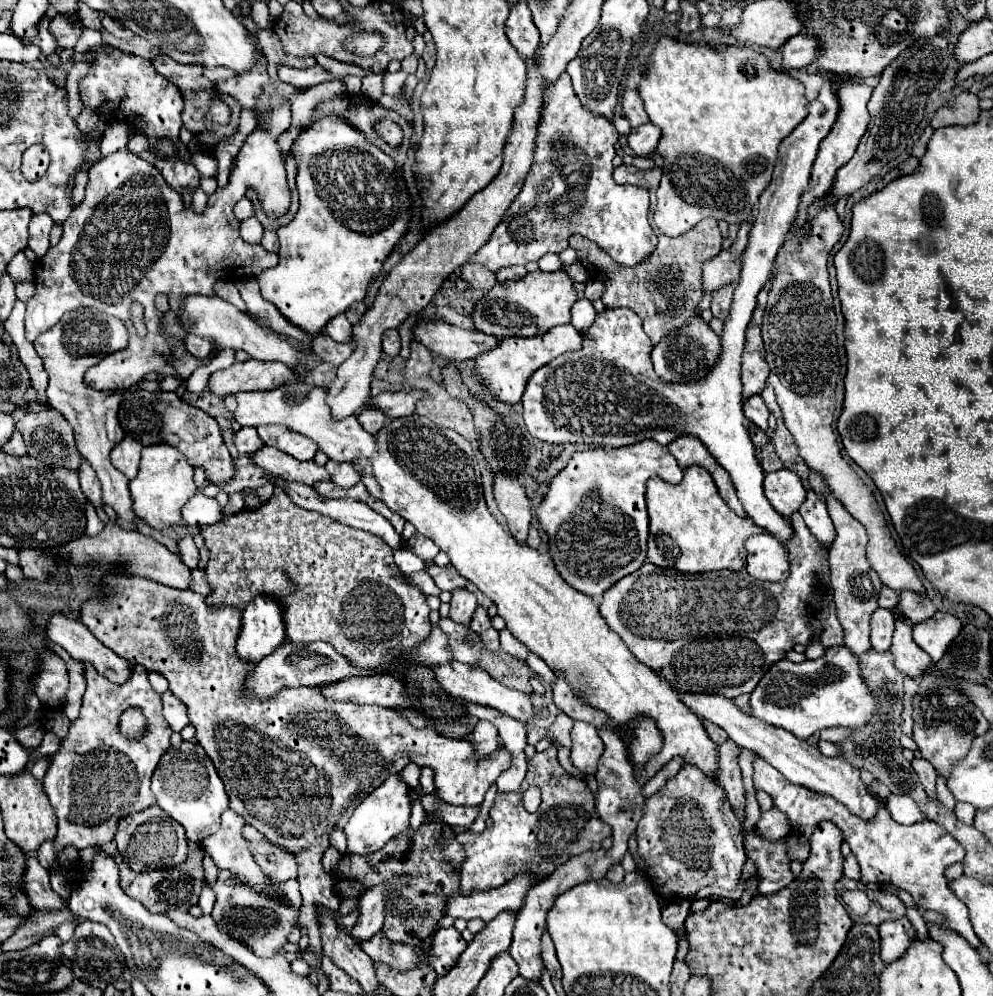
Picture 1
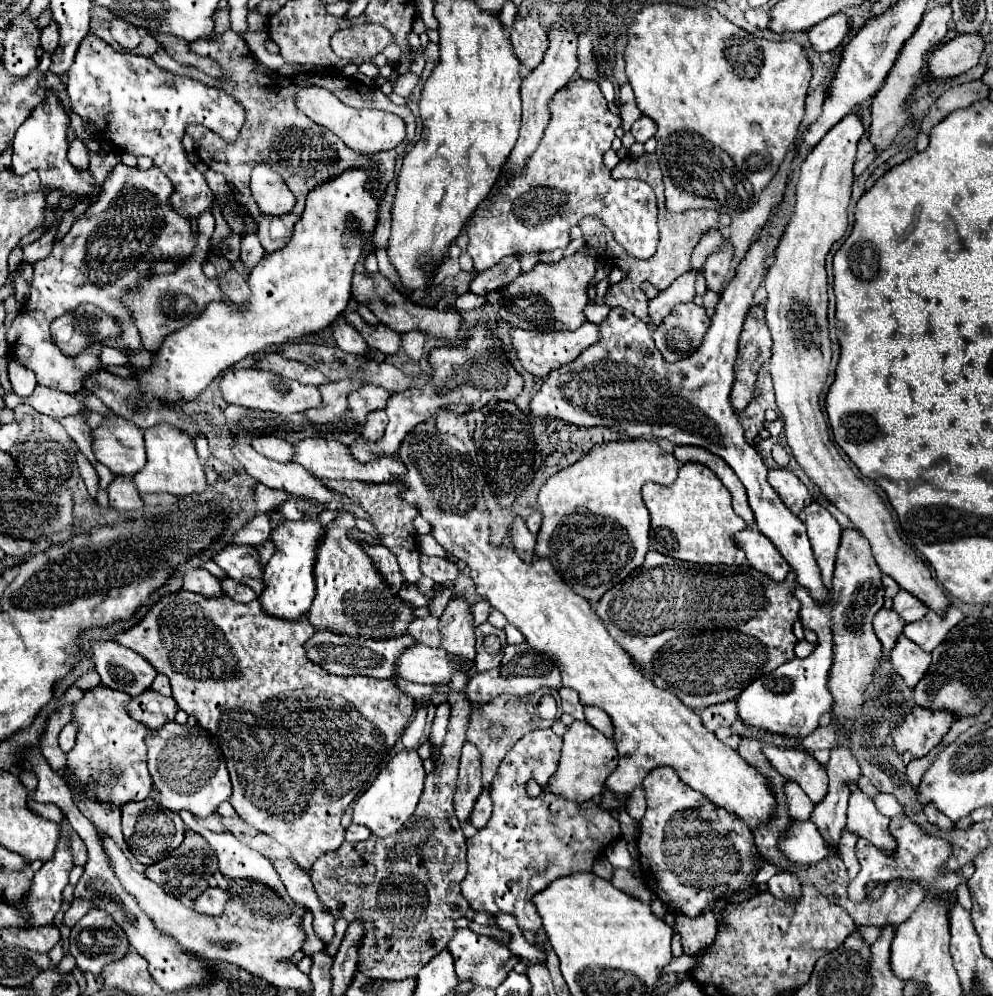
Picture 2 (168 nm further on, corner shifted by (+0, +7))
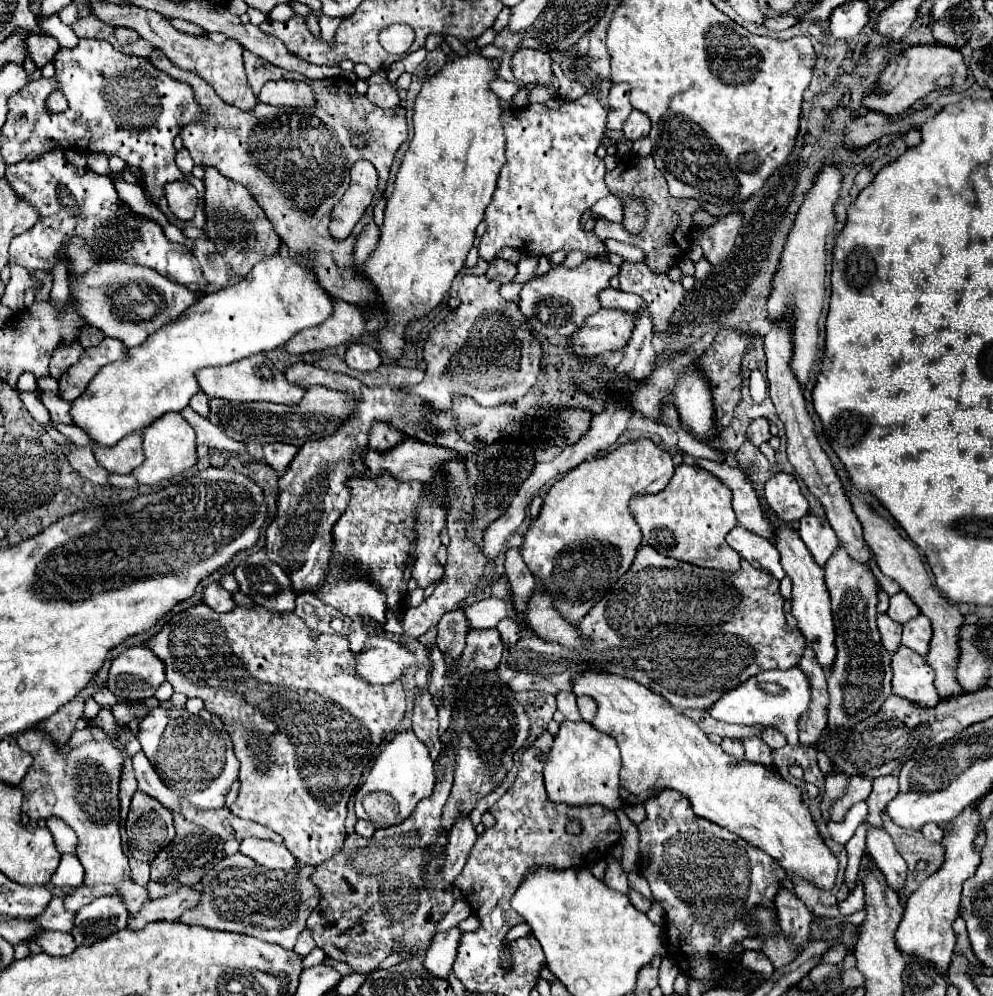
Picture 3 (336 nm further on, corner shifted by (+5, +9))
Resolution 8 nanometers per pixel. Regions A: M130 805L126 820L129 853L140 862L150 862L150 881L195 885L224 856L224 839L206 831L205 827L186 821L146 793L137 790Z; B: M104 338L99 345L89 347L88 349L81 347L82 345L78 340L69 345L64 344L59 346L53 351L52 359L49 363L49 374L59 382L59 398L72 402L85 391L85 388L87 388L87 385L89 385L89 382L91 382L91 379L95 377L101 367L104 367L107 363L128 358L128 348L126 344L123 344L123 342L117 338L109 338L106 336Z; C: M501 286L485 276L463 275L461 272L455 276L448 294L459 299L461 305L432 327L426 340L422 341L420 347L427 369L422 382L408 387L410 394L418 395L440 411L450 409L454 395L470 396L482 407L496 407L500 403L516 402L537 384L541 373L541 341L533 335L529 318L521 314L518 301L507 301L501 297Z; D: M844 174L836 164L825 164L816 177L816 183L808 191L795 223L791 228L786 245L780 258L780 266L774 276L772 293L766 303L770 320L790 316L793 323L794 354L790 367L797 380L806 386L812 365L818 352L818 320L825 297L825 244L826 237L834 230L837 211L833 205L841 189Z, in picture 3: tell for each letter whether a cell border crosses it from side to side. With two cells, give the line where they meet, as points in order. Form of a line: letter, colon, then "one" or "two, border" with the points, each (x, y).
A: two, border (174, 813), (172, 819), (175, 830), (174, 836), (149, 861)
B: two, border (84, 349), (76, 361), (58, 380)
C: one
D: one

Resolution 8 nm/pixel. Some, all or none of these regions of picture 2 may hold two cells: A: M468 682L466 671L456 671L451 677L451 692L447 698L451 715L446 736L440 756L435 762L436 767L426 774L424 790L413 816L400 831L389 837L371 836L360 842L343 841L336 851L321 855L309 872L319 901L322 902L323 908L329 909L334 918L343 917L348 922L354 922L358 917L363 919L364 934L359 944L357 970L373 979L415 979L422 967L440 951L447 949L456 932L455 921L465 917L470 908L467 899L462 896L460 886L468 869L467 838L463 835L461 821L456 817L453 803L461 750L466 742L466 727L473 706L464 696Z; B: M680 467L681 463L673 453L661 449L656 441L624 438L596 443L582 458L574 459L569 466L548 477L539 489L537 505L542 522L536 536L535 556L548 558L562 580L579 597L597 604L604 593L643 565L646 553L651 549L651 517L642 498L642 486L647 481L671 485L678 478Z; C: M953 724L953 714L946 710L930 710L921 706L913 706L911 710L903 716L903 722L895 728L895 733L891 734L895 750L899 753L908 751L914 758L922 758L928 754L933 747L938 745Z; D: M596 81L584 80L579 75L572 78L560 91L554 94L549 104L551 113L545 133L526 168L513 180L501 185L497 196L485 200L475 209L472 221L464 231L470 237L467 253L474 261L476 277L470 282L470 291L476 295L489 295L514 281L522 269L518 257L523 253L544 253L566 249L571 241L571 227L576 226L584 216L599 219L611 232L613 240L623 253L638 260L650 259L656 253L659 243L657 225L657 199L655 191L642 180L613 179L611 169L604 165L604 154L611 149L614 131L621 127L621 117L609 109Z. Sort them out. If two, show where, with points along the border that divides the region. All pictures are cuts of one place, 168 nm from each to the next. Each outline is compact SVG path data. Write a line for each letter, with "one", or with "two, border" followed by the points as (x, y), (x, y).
A: one
B: one
C: one
D: two, border (517, 258), (514, 255), (504, 256), (497, 263), (476, 273)

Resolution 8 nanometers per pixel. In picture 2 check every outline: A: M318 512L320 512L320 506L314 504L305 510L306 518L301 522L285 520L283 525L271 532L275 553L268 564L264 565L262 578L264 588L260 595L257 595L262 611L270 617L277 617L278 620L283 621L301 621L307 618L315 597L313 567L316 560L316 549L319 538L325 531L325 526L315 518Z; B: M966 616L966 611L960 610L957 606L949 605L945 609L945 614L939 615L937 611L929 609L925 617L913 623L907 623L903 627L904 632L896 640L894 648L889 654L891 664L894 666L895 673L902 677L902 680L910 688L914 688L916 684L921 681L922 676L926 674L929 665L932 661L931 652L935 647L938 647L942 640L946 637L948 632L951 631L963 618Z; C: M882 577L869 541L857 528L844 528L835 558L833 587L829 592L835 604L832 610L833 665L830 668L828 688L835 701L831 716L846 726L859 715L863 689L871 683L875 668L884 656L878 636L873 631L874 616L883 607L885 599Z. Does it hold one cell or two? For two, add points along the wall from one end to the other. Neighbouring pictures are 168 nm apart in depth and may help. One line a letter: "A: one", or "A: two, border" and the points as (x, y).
A: one
B: two, border (904, 631), (906, 636), (930, 652)
C: one

